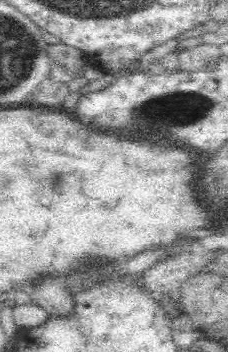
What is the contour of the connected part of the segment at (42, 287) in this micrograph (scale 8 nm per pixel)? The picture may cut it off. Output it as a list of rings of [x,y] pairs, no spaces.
[[[43,280],[37,287],[30,288],[30,301],[40,305],[53,318],[72,318],[76,301],[65,290],[68,281]]]

